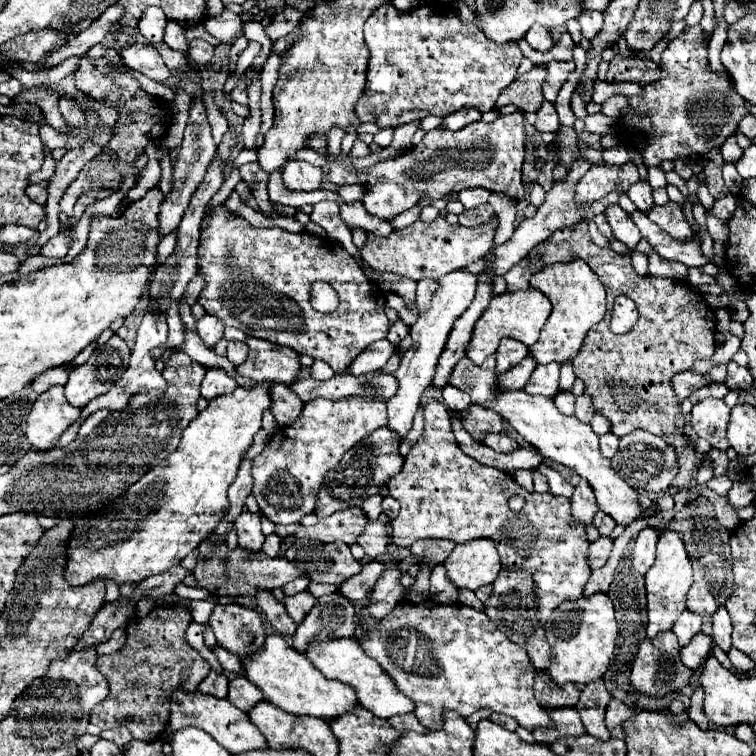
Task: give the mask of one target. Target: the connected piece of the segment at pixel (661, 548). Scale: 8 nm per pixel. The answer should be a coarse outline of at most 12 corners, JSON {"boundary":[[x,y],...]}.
{"boundary":[[665,530],[645,574],[647,636],[671,630],[693,582],[683,536]]}

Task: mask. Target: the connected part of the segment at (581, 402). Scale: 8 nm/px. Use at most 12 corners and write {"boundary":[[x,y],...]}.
{"boundary":[[583,392],[575,402],[575,416],[589,424],[593,418],[591,396]]}

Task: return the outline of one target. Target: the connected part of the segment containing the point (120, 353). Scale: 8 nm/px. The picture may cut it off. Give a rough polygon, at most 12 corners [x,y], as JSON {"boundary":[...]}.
{"boundary":[[113,334],[65,384],[69,404],[83,408],[123,376],[131,348]]}

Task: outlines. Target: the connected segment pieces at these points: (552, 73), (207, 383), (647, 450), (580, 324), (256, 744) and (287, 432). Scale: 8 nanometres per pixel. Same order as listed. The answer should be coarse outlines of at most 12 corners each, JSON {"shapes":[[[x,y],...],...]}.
{"shapes":[[[547,62],[543,96],[555,102],[573,62]],[[207,368],[201,396],[211,400],[237,386],[221,368]],[[647,430],[621,438],[613,470],[637,492],[665,494],[677,452]],[[581,258],[531,286],[553,312],[529,350],[563,364],[605,316],[605,288]],[[171,692],[166,731],[197,726],[231,754],[267,746],[243,710],[211,694]],[[311,400],[255,458],[275,524],[317,508],[347,448],[387,424],[383,400]]]}

